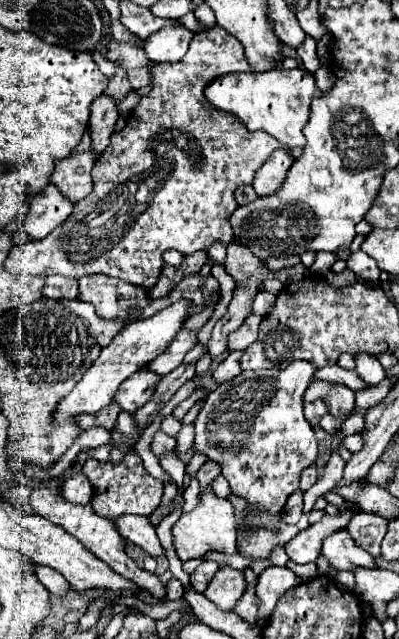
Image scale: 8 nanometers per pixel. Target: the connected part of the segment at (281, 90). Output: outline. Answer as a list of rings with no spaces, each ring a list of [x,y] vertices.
[[[272,68],[262,74],[230,72],[218,76],[206,86],[204,96],[216,110],[234,114],[250,132],[264,130],[270,136],[274,136],[278,142],[286,144],[288,148],[296,148],[296,146],[304,148],[306,138],[302,134],[302,120],[308,120],[310,102],[312,98],[322,96],[322,92],[318,90],[314,76],[302,68],[292,68],[292,70]]]

